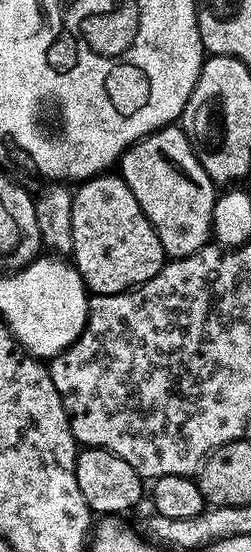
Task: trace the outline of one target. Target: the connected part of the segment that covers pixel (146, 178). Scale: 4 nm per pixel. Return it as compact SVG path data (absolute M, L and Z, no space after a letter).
M183 127L159 128L124 149L118 161L118 175L130 186L134 198L138 198L138 206L142 206L158 234L158 242L162 242L165 257L192 258L209 243L218 188L210 174L202 170L202 162L198 162Z

